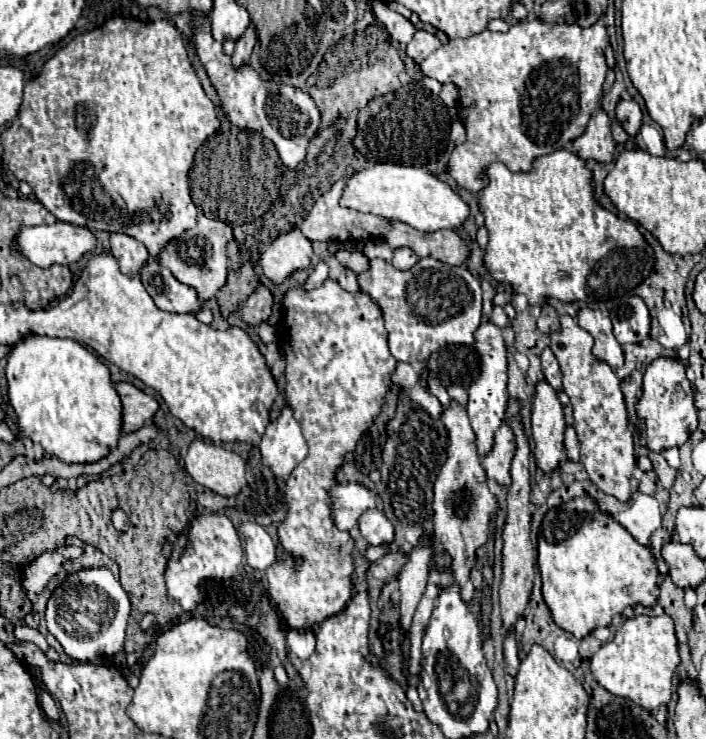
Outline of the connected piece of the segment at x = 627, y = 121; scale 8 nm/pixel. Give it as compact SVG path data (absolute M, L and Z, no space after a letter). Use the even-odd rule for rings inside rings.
M622 99L618 101L616 105L616 121L620 121L622 129L628 133L628 135L636 135L640 131L640 125L642 125L642 111L640 111L640 105L634 101L634 99Z

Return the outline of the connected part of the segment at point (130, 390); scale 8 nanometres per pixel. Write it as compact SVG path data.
M116 383L116 391L122 399L122 431L132 433L144 427L156 413L158 403L154 397L142 393L130 383Z

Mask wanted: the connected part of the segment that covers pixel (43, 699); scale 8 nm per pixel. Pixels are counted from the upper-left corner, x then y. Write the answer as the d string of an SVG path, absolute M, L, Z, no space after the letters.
M46 691L40 695L40 703L42 703L42 709L44 709L44 713L48 715L50 721L58 721L60 719L60 709L56 707L54 699Z

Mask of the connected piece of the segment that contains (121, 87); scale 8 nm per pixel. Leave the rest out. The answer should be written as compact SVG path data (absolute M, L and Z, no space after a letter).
M110 19L102 27L88 31L84 35L76 35L66 47L62 47L52 59L48 59L40 71L38 77L26 83L24 87L24 101L20 107L18 117L12 121L12 125L2 133L2 147L4 147L4 159L8 161L10 171L16 175L18 181L26 181L36 195L38 189L38 201L58 219L64 223L88 227L88 229L100 229L108 233L126 233L134 239L142 241L144 247L152 257L160 257L160 249L180 233L196 227L196 215L198 209L192 203L190 197L190 183L188 183L188 171L194 161L196 149L214 133L218 131L220 121L216 117L216 109L212 101L206 97L182 43L182 35L178 29L162 19L162 21L136 21L136 19Z

